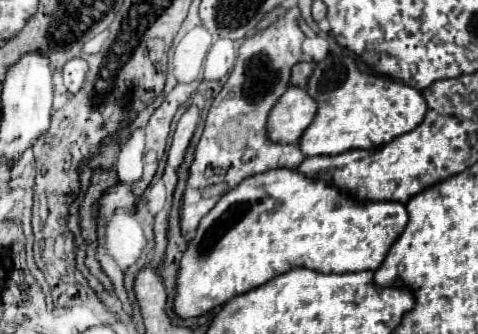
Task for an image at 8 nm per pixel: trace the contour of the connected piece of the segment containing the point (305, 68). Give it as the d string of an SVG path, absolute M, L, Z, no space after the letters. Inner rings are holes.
M309 61L309 63L297 63L297 67L293 67L293 73L291 73L291 85L297 85L297 87L305 87L309 77L313 75L313 69L315 69L315 63Z

